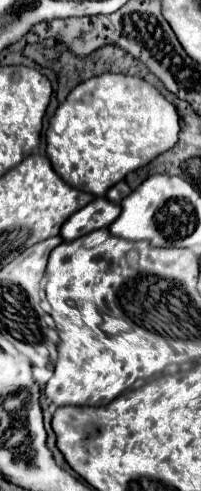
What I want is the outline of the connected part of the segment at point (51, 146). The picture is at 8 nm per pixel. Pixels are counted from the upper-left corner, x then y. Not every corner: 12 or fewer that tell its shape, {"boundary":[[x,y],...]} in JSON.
{"boundary":[[127,74],[77,84],[47,158],[95,196],[177,144],[179,116]]}

